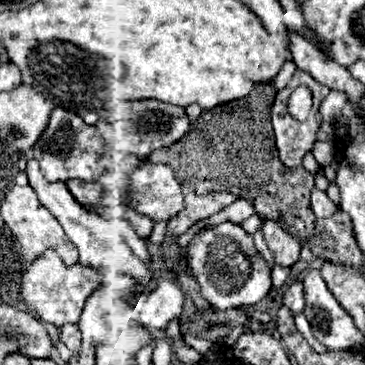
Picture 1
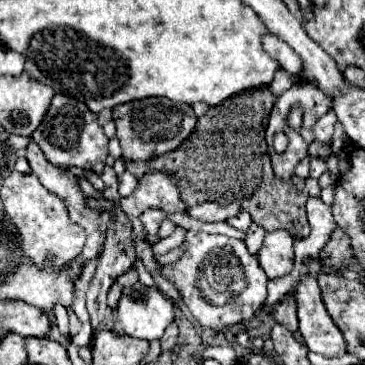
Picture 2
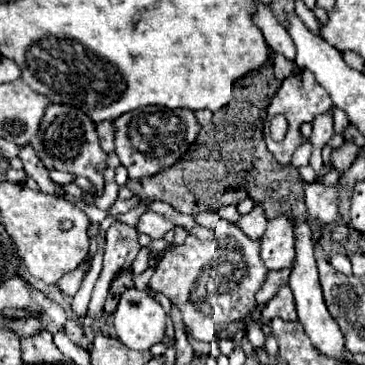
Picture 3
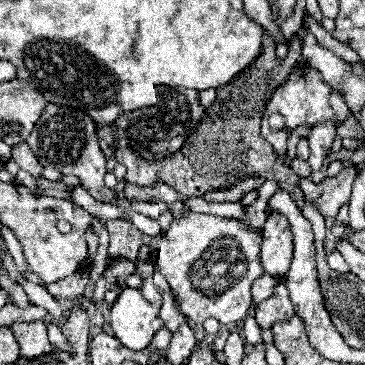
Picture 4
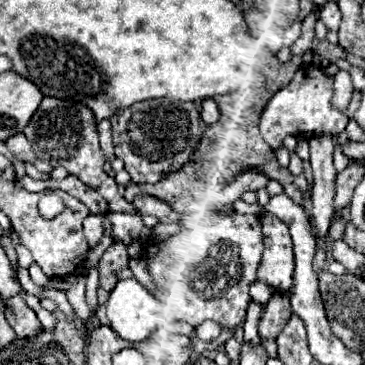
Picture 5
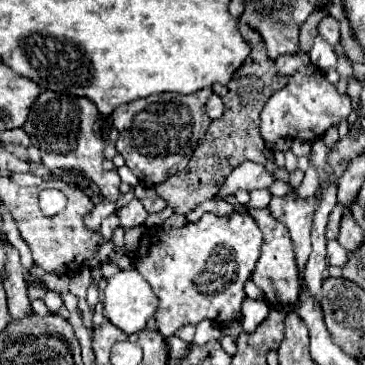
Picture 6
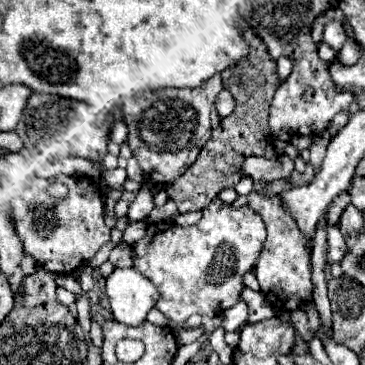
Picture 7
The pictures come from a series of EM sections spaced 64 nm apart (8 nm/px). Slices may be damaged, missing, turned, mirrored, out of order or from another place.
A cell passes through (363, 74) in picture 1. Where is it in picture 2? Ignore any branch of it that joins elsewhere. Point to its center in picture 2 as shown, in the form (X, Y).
(356, 77)

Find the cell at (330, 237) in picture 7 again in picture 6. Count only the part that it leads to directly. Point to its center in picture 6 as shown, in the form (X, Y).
(336, 255)

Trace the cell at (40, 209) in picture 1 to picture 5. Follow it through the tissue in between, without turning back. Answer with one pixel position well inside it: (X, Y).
(58, 245)

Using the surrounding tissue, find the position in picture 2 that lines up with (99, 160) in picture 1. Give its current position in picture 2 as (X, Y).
(102, 146)

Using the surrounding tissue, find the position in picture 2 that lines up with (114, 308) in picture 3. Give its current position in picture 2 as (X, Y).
(114, 299)

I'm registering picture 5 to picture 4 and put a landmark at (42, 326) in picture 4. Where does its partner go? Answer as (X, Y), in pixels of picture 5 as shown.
(41, 320)

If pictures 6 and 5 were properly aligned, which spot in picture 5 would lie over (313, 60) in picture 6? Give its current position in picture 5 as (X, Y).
(314, 56)

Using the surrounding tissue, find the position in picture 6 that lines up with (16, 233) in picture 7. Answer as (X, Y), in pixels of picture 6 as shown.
(11, 237)

